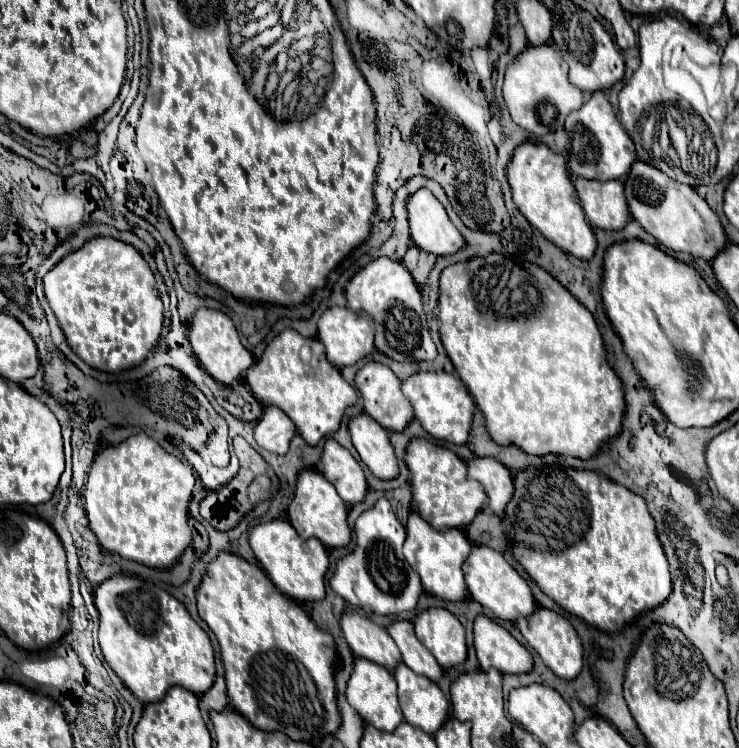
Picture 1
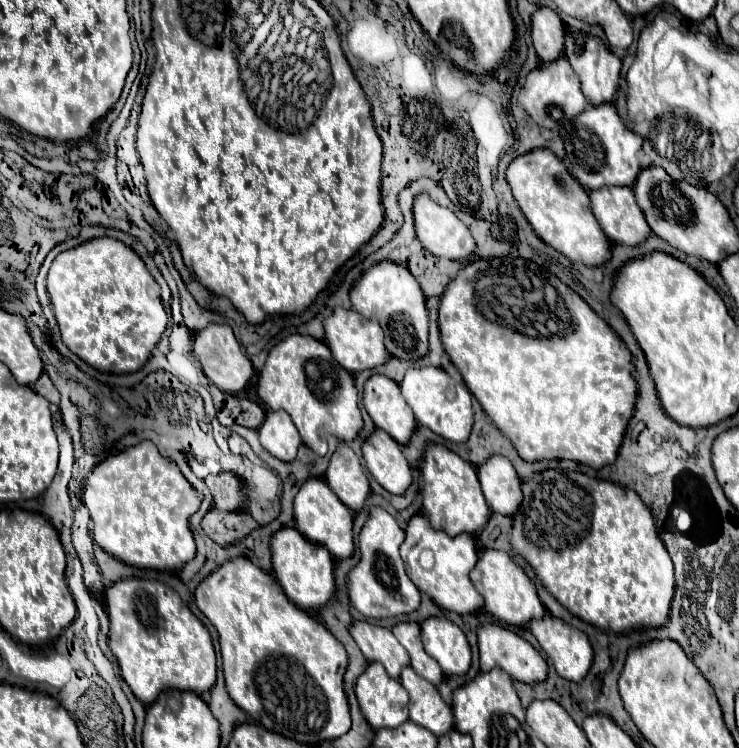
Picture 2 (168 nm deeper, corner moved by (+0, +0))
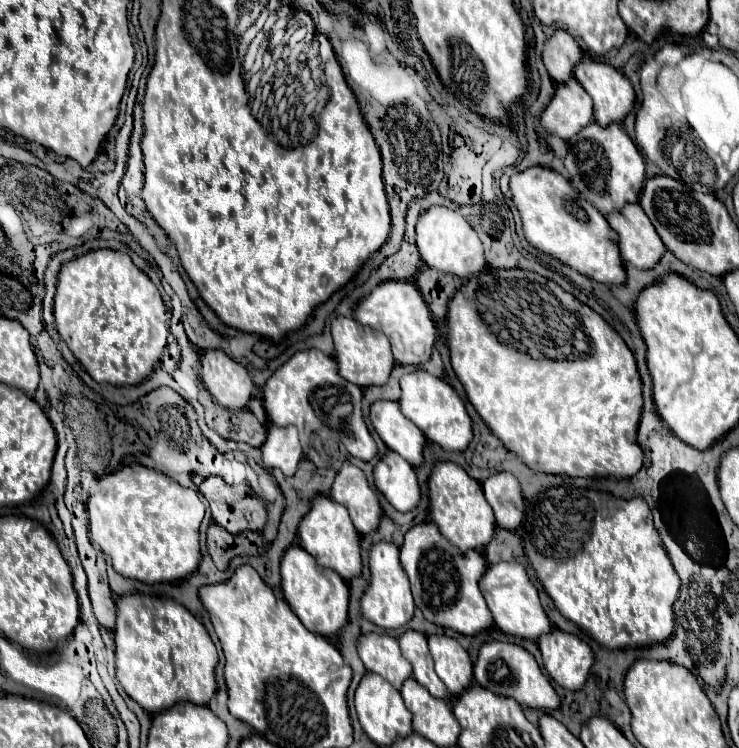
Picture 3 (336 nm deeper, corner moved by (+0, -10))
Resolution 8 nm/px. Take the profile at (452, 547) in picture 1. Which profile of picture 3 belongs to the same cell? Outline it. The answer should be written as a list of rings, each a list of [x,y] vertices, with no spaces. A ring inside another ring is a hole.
[[[422,522],[406,532],[404,544],[400,548],[400,562],[410,580],[414,604],[422,610],[428,622],[468,636],[474,636],[494,624],[492,612],[488,610],[478,588],[478,580],[486,570],[482,552],[460,552],[448,542],[448,538],[440,534],[434,522]]]

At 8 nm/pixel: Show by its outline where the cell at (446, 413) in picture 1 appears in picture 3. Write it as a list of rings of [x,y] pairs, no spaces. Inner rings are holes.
[[[414,370],[400,378],[400,386],[402,414],[408,416],[426,434],[428,440],[440,444],[444,450],[464,452],[468,448],[468,444],[472,442],[472,422],[464,408],[464,402],[448,382],[428,374],[426,370]]]

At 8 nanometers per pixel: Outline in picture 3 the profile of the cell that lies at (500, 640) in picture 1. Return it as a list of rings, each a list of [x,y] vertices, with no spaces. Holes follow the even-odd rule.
[[[496,640],[486,642],[480,648],[478,660],[474,664],[474,678],[486,690],[492,690],[494,694],[500,694],[500,696],[514,698],[522,706],[536,708],[536,710],[558,710],[560,708],[558,694],[550,686],[548,678],[542,674],[534,656],[522,646],[508,644],[508,642],[496,642]]]

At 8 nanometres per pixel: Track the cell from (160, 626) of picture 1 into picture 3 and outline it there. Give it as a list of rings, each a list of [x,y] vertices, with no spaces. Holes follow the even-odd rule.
[[[128,594],[116,602],[118,618],[114,628],[116,640],[116,678],[126,694],[148,712],[162,712],[176,702],[208,704],[216,692],[214,668],[218,664],[216,646],[206,628],[176,600],[146,594]]]

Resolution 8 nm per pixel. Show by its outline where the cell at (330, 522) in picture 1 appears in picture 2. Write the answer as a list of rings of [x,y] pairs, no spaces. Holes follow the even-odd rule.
[[[308,478],[298,490],[294,498],[294,520],[296,520],[296,530],[302,536],[306,536],[308,540],[316,544],[326,546],[336,560],[352,556],[354,552],[354,540],[352,540],[354,514],[348,506],[340,502],[340,498],[328,488],[328,484],[322,478]]]

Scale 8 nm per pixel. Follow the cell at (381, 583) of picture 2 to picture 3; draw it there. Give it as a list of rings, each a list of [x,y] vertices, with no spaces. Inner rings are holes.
[[[378,542],[370,550],[370,570],[372,570],[372,580],[370,586],[366,588],[360,606],[362,606],[362,616],[374,622],[380,628],[398,628],[404,626],[412,614],[414,614],[414,600],[410,594],[408,578],[400,566],[400,556],[398,548],[390,542]]]

